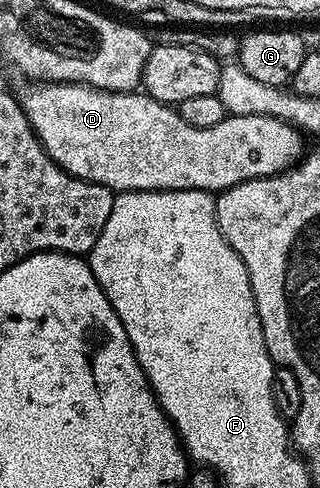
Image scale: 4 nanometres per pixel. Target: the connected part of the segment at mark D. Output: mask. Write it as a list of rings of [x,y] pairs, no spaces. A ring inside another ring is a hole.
[[[26,81],[23,87],[16,91],[16,98],[36,137],[42,142],[42,147],[50,154],[50,159],[58,166],[63,167],[70,175],[77,179],[83,179],[89,183],[99,183],[117,193],[120,191],[183,191],[184,189],[196,189],[197,191],[209,191],[221,193],[229,187],[240,185],[244,181],[263,179],[269,175],[279,175],[281,171],[289,171],[303,158],[302,151],[303,132],[291,123],[286,123],[275,116],[236,116],[227,114],[220,121],[220,125],[208,125],[208,129],[196,129],[180,117],[173,106],[156,101],[152,96],[133,91],[102,91],[99,87],[88,87],[85,83],[48,83],[45,81]]]

